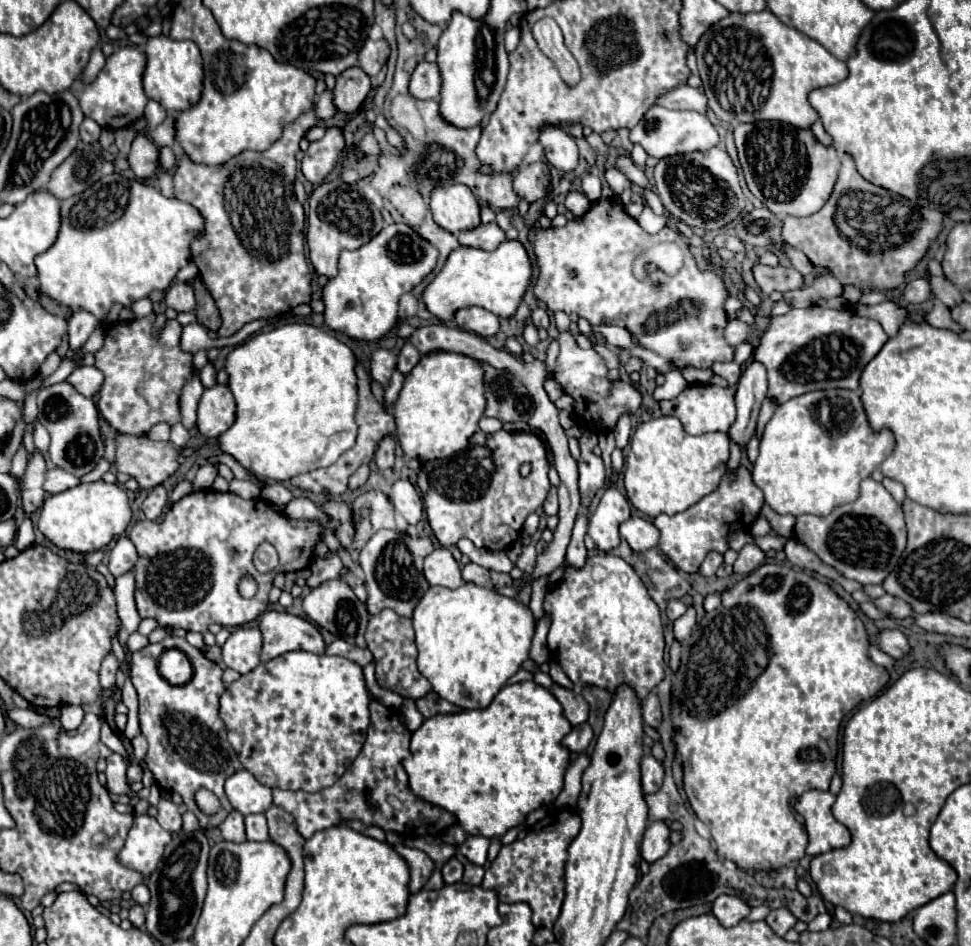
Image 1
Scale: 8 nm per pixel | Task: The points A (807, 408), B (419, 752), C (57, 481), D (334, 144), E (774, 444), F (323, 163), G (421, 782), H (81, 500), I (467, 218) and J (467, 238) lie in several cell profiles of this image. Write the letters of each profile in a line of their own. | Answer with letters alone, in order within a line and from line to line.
A E
B G
C
D F
H
I
J

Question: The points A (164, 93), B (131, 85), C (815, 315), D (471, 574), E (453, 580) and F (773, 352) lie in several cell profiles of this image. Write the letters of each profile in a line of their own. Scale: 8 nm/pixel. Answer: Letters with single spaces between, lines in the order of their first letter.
A
B
C F
D
E

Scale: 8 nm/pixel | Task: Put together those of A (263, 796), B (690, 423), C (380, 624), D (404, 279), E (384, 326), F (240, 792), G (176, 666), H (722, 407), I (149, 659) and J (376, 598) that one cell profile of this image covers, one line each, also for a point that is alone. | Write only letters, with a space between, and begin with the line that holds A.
A F
B H
C
D E
G
I
J

